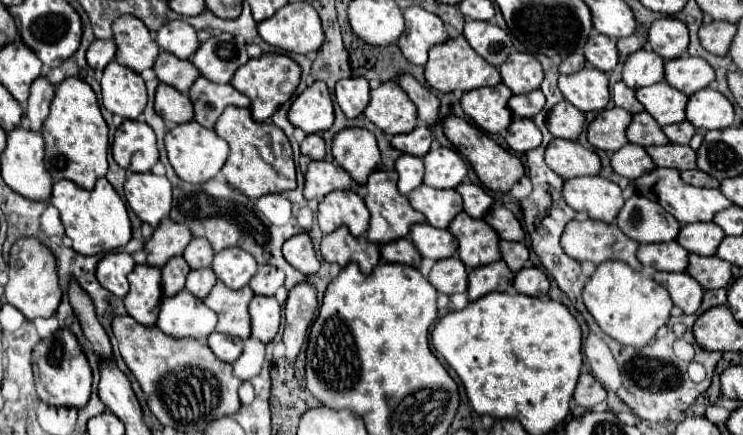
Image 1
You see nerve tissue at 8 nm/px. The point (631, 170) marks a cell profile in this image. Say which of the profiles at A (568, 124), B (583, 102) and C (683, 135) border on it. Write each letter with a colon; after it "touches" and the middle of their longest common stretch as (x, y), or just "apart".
A: apart
B: apart
C: apart

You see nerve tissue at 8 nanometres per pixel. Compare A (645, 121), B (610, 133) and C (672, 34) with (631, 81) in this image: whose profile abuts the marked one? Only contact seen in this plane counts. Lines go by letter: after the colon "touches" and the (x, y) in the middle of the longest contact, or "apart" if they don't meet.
A: apart
B: apart
C: touches (658, 54)

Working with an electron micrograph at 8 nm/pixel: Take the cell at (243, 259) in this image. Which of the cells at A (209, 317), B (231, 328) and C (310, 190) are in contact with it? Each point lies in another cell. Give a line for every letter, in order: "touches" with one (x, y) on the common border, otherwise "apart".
A: apart
B: touches (230, 288)
C: apart

